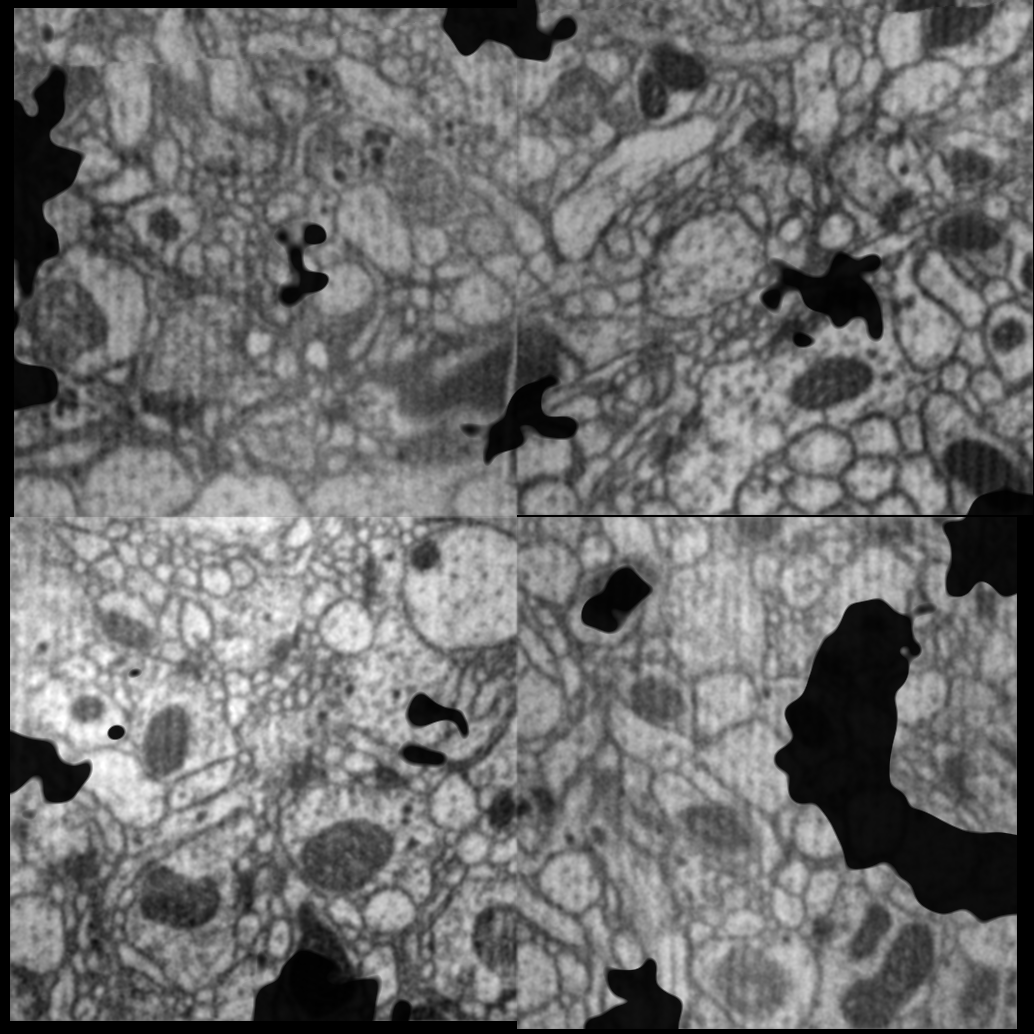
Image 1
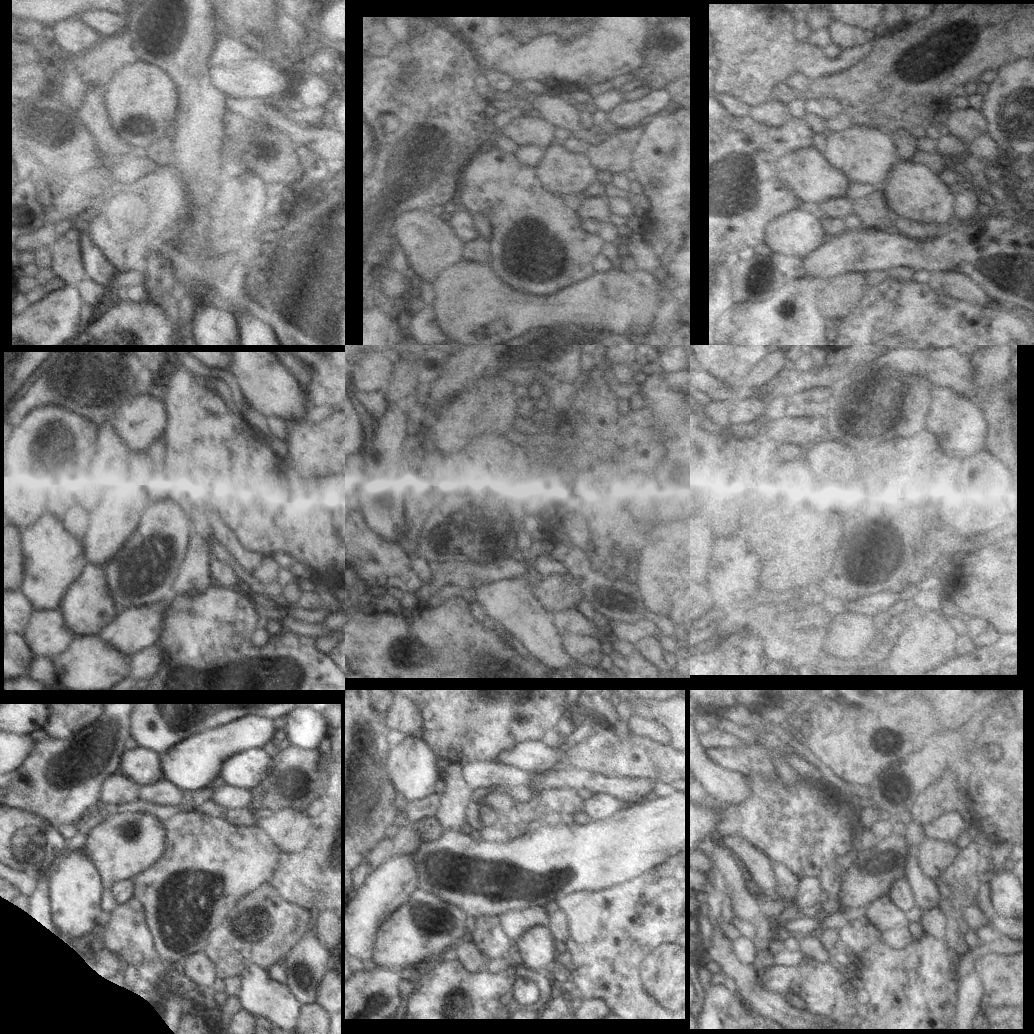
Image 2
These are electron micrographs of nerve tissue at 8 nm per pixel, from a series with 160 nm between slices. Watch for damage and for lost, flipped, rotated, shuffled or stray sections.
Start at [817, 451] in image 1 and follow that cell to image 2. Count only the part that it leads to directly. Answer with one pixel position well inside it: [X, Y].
[142, 572]

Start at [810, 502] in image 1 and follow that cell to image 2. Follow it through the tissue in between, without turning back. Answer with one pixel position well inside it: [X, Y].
[115, 518]

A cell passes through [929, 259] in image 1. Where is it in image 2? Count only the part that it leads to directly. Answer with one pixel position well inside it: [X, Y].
[244, 770]

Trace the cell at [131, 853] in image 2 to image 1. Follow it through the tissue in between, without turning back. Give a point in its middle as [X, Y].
[1014, 335]

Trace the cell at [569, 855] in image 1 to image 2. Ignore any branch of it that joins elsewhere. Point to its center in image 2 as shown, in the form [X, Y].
[915, 191]

